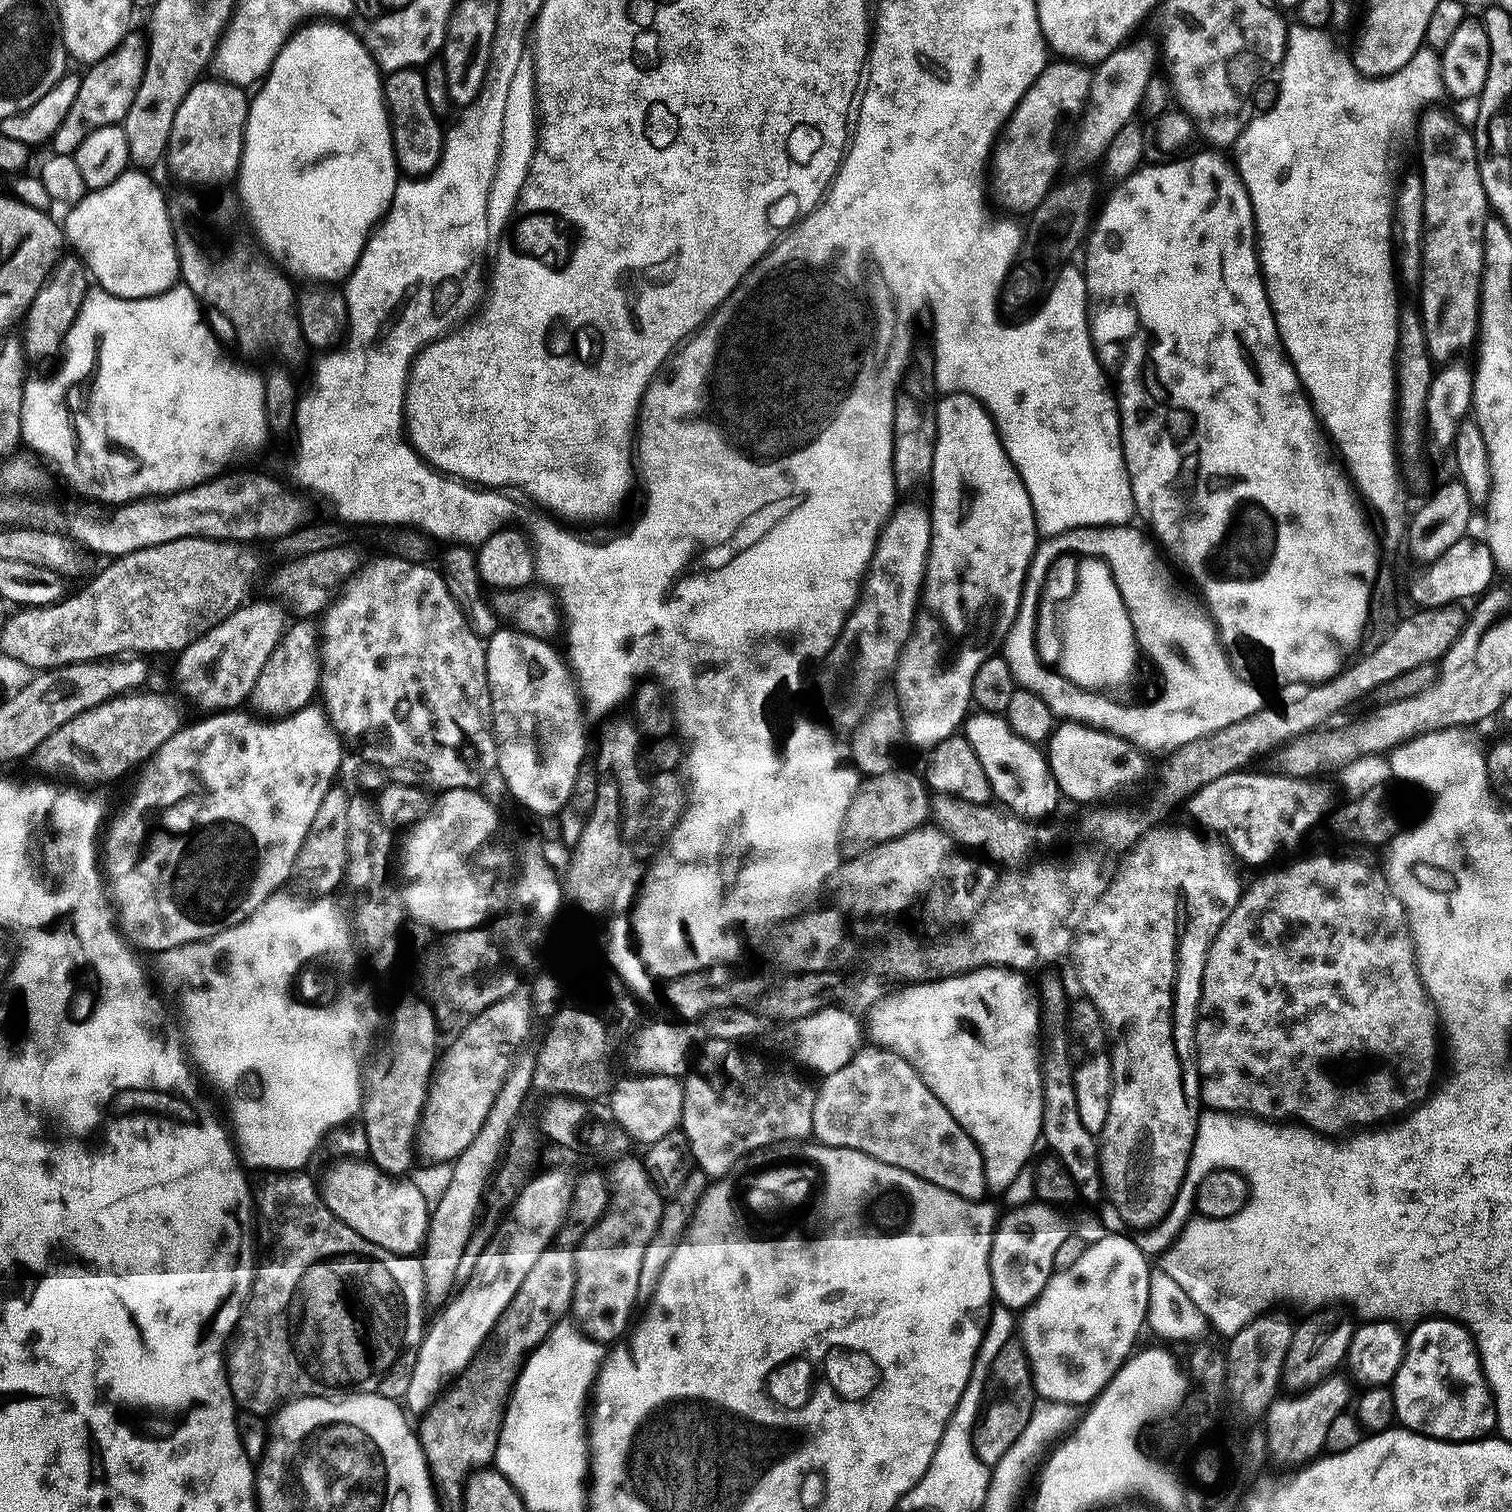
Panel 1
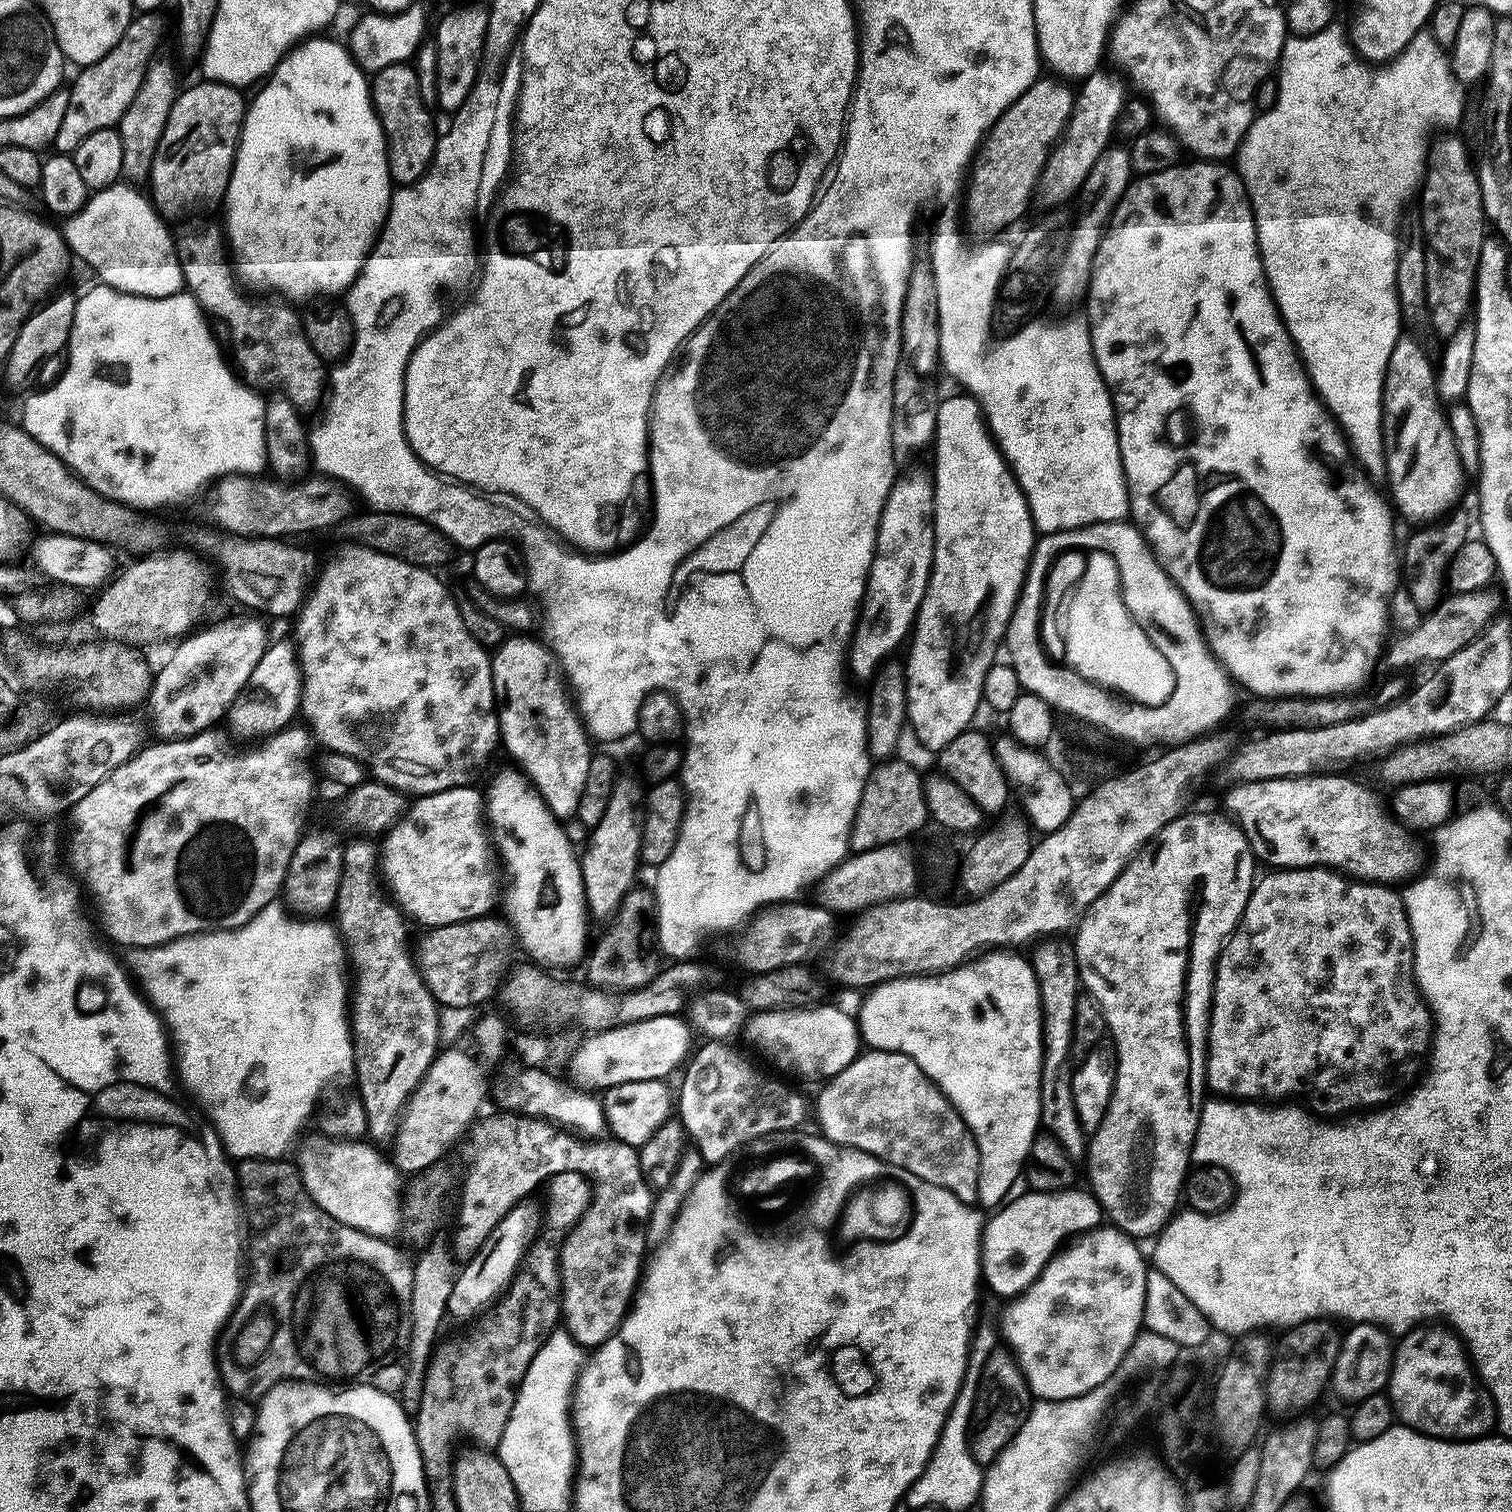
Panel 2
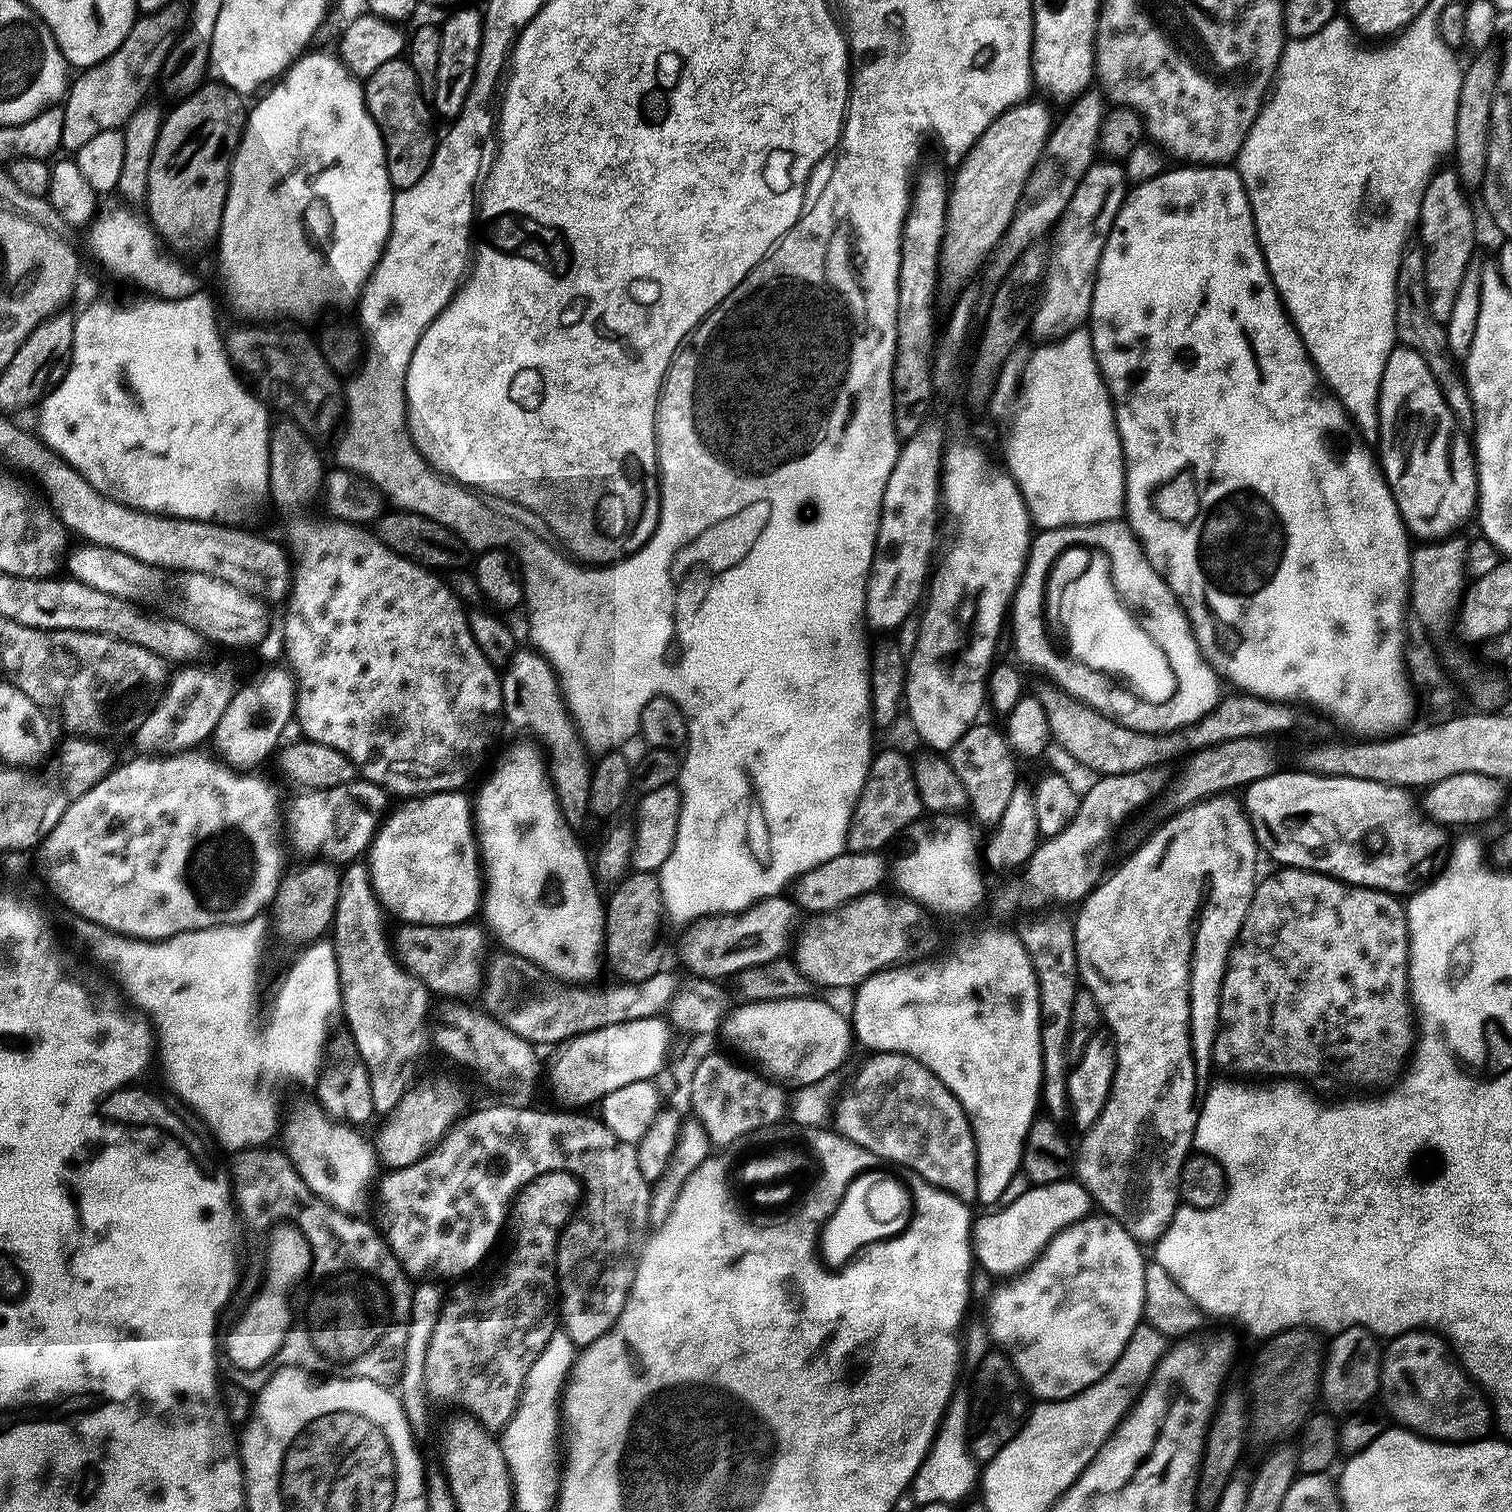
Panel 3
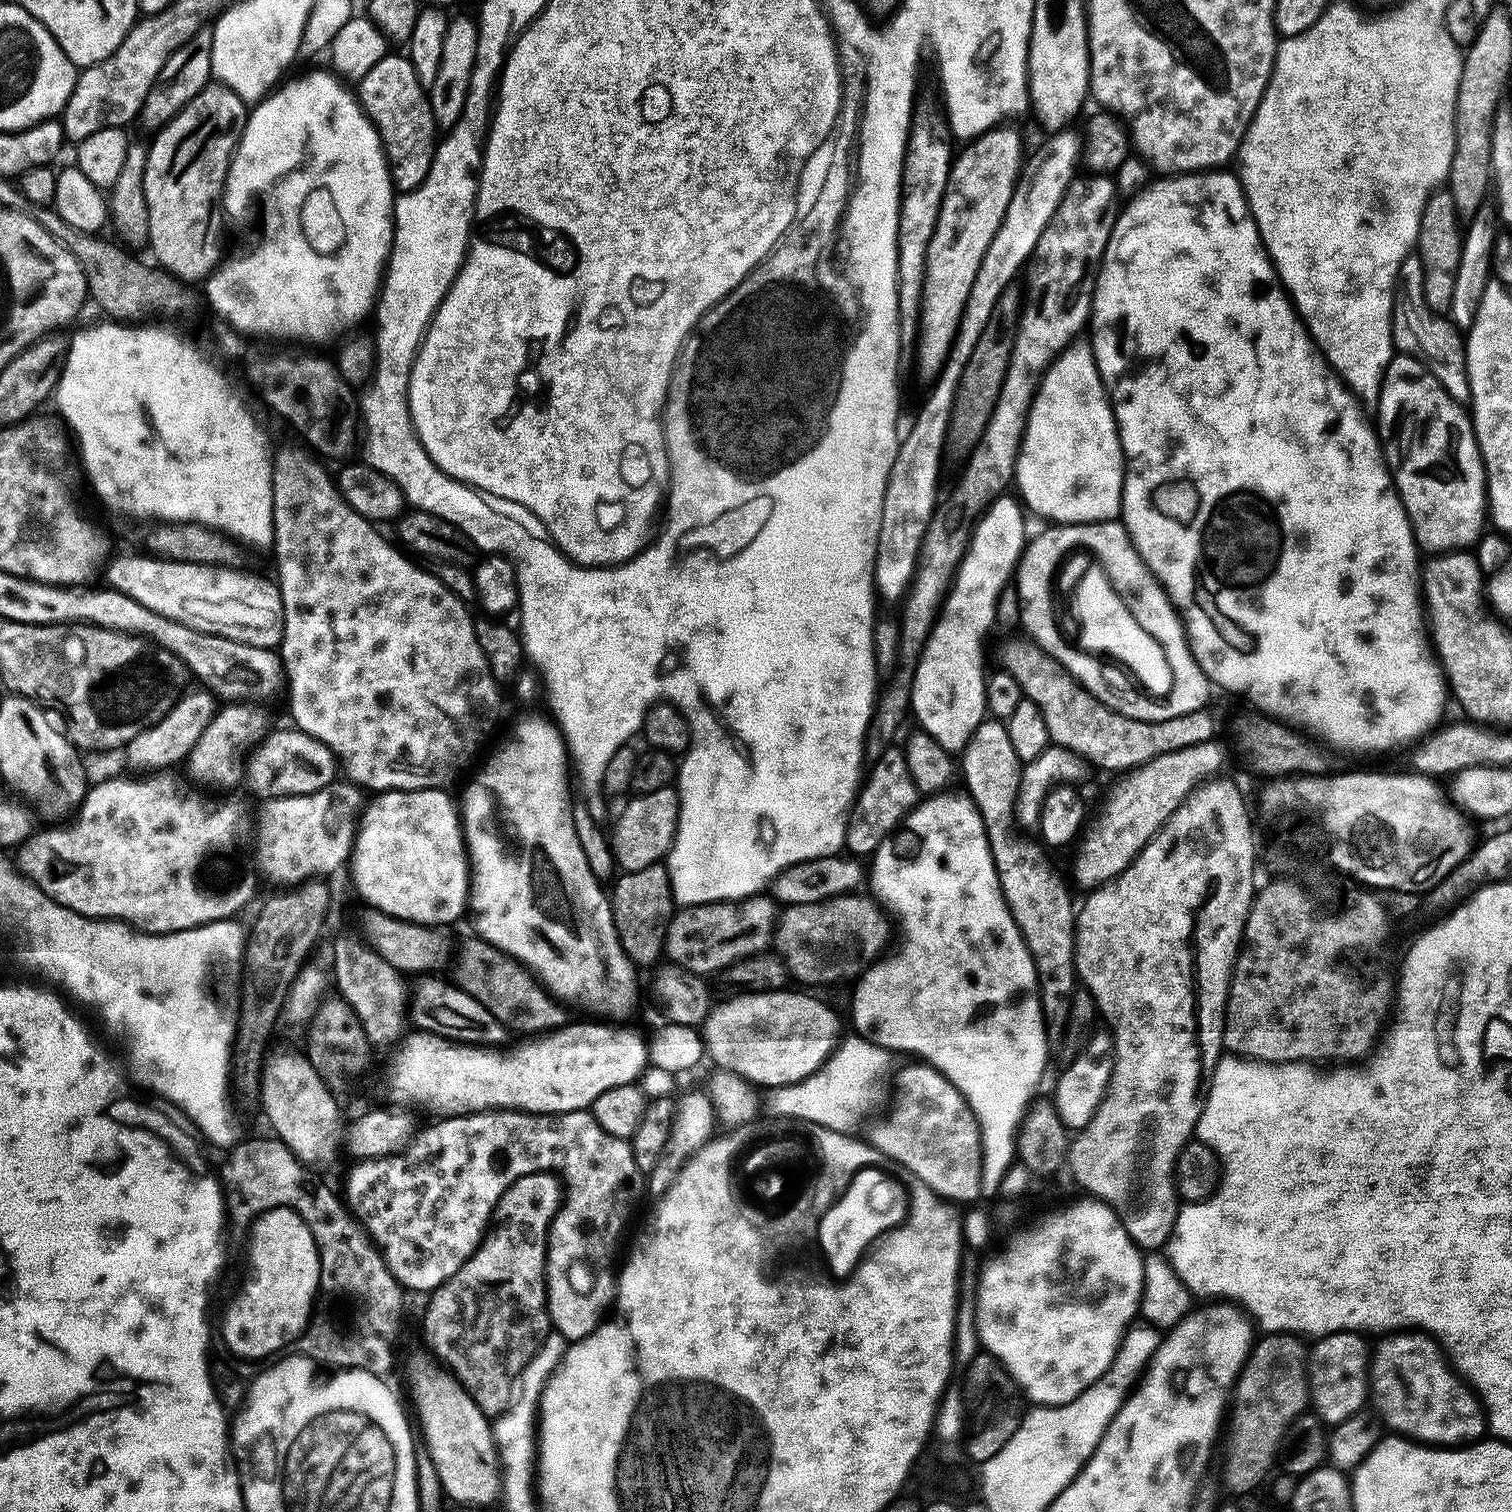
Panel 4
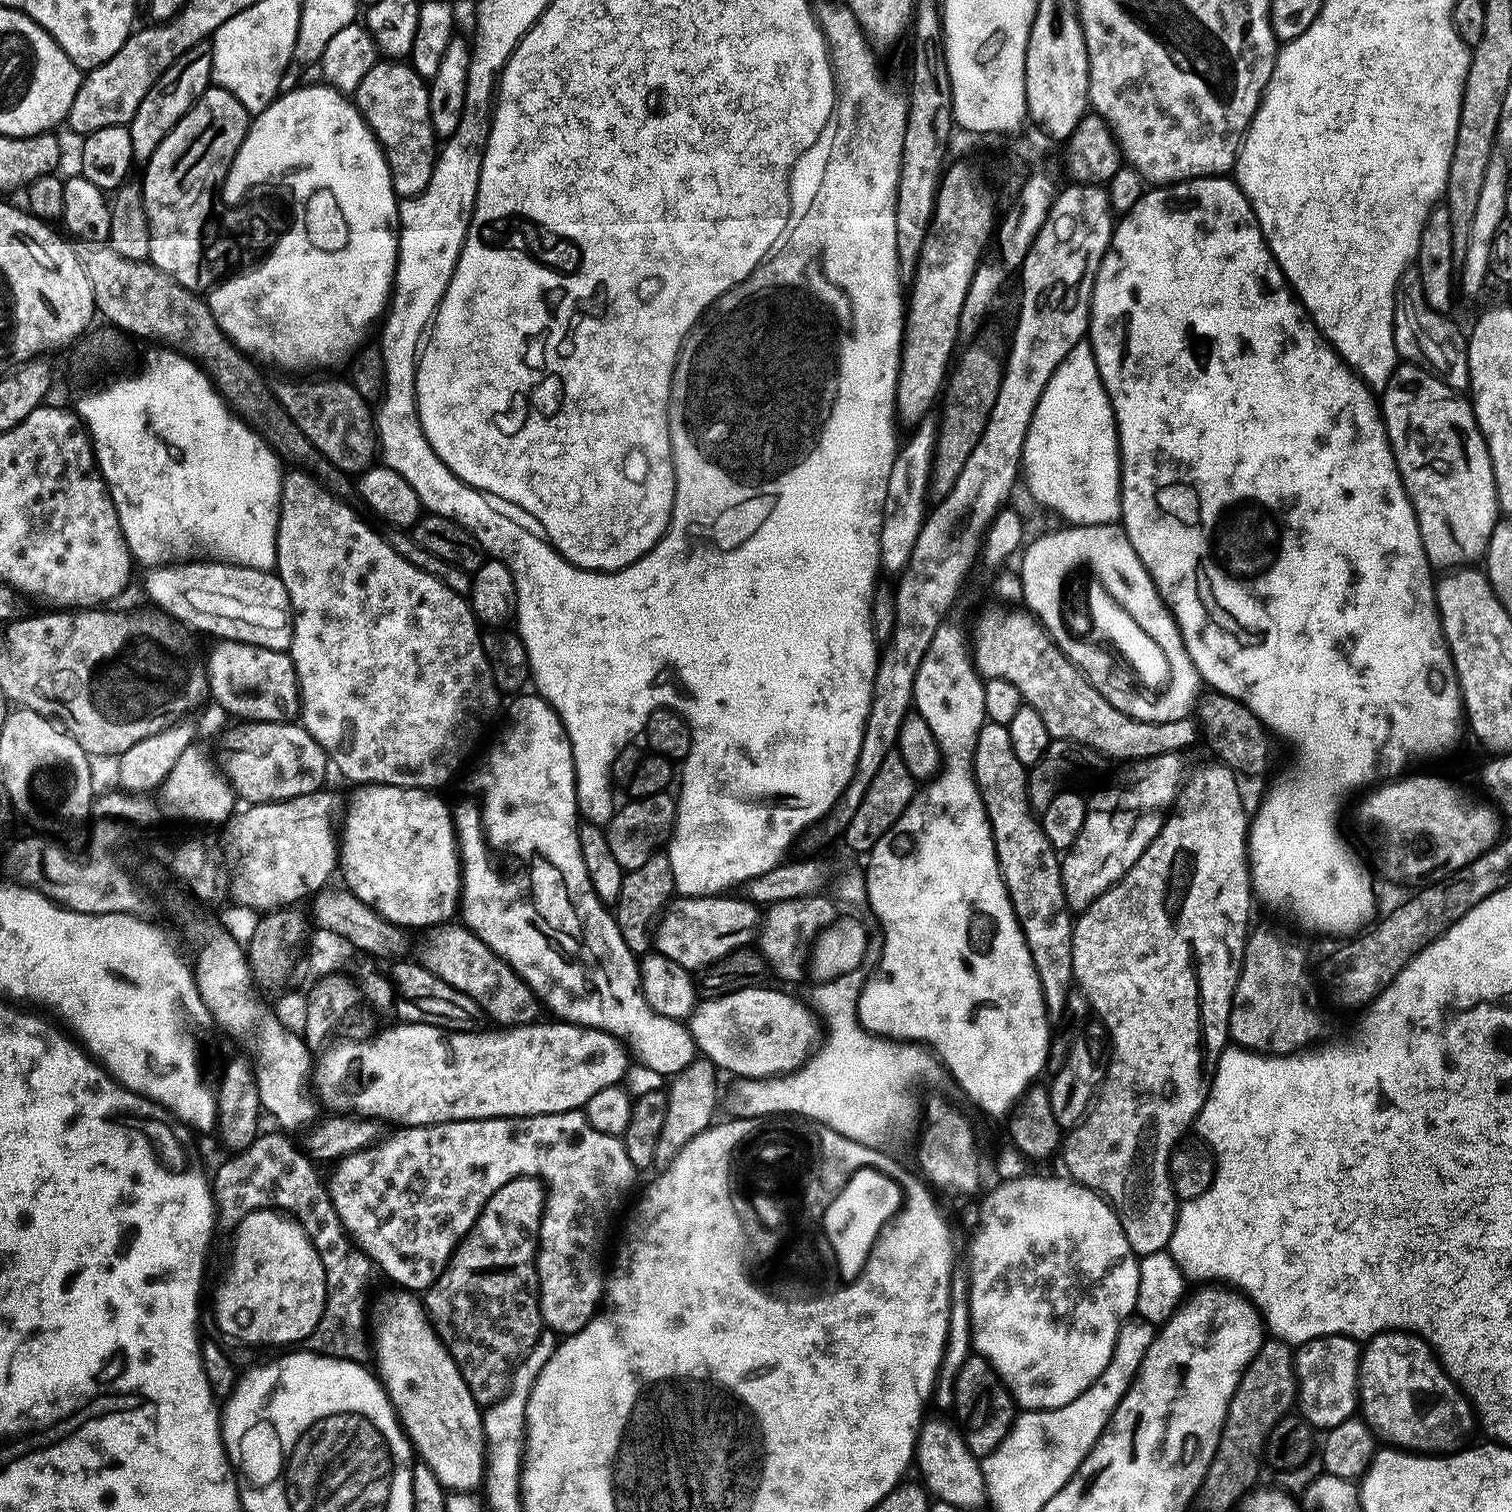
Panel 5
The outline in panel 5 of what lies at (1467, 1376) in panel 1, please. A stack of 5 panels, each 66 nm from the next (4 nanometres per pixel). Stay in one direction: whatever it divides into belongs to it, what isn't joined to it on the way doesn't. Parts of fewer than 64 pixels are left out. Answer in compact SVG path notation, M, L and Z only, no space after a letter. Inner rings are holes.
M1395 1330L1380 1332L1378 1335L1371 1337L1371 1339L1363 1345L1360 1354L1360 1376L1358 1379L1358 1412L1364 1424L1367 1425L1367 1428L1372 1432L1373 1436L1376 1437L1377 1441L1383 1442L1385 1445L1397 1450L1407 1450L1413 1454L1451 1454L1463 1449L1466 1444L1464 1439L1472 1432L1472 1424L1474 1428L1474 1409L1468 1397L1465 1396L1464 1393L1456 1387L1454 1381L1444 1373L1444 1367L1440 1365L1440 1361L1437 1360L1436 1353L1432 1351L1431 1346L1420 1336Z

